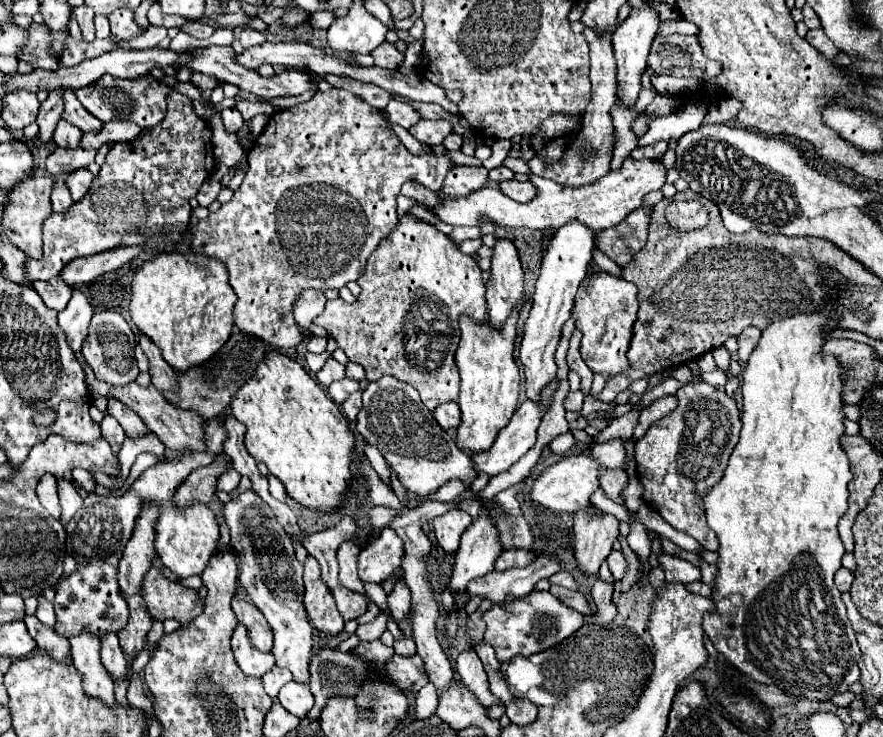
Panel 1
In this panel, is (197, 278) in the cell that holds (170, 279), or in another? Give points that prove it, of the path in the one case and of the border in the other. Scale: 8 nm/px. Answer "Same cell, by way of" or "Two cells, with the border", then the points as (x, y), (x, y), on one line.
Same cell, by way of (184, 278)

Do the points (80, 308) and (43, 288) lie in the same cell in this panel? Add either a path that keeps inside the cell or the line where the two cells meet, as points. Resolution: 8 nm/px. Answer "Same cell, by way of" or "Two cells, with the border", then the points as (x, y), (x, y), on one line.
Two cells, with the border (57, 312), (63, 311), (68, 306), (68, 301), (70, 301), (70, 297), (72, 297), (73, 288)

